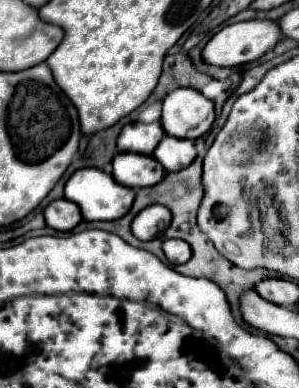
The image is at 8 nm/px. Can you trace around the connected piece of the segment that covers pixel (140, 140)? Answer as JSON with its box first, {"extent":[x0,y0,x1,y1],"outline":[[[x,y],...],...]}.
{"extent":[117,123,165,155],"outline":[[[129,123],[117,137],[117,149],[119,153],[153,155],[153,149],[161,143],[161,137],[165,137],[165,131],[159,123]]]}

